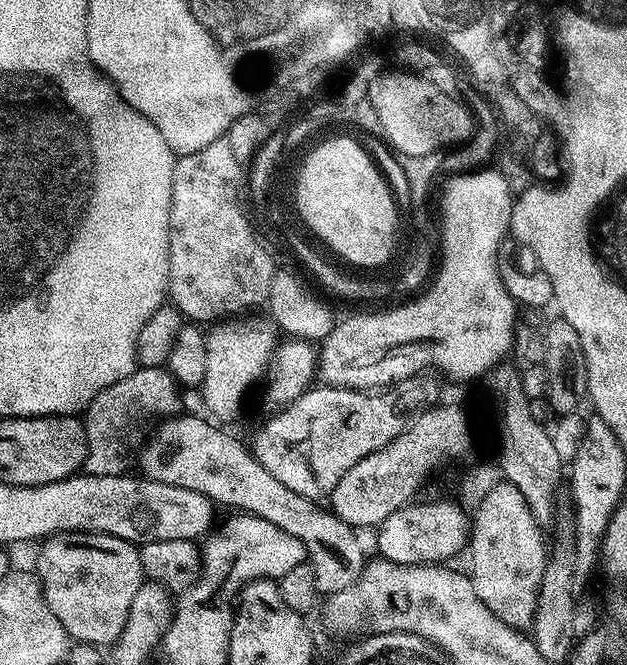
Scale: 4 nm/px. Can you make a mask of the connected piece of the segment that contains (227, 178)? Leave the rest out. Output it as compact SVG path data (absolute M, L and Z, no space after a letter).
M221 138L210 142L210 146L202 146L202 150L194 150L194 154L180 156L174 166L168 227L168 296L181 315L192 322L216 322L255 309L252 307L263 305L270 294L272 256L260 245L251 222L240 209L242 182L237 177L236 165L227 139Z

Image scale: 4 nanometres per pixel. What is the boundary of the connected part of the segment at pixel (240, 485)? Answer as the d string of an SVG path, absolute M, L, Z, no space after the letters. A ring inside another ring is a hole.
M173 414L161 419L151 429L147 437L148 445L140 452L139 471L147 479L166 486L182 486L182 490L194 490L213 502L228 496L229 506L236 508L232 510L237 513L261 516L266 522L278 526L278 530L294 534L294 538L302 542L321 594L341 592L360 576L366 555L356 537L359 536L357 529L338 518L325 505L324 509L323 503L294 494L290 486L282 486L270 470L256 461L249 445L223 432L225 429L219 423L208 418L203 420L200 416L180 415Z

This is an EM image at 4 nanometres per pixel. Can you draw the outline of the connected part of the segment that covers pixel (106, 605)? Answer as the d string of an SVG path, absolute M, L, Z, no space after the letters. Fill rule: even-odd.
M62 532L47 537L39 548L35 575L44 591L46 606L50 606L54 618L62 622L69 637L81 644L115 644L118 634L122 634L122 626L126 626L134 594L146 583L139 547L101 532ZM98 612L110 612L105 630Z

